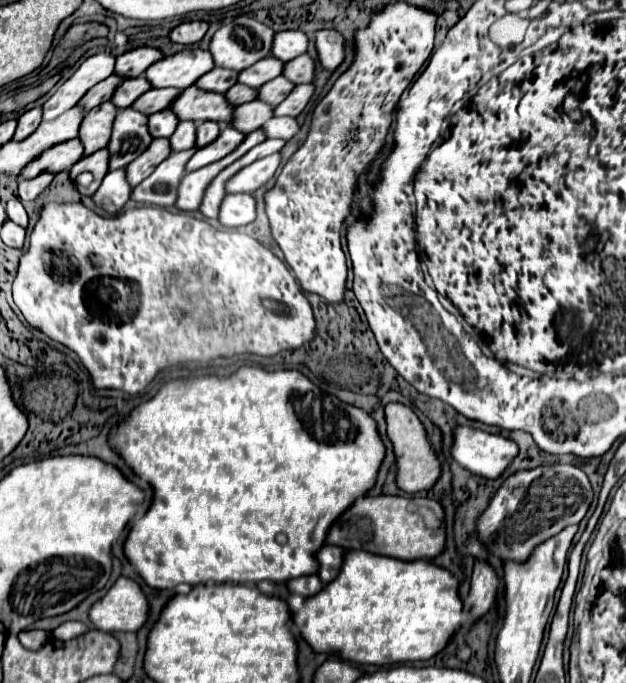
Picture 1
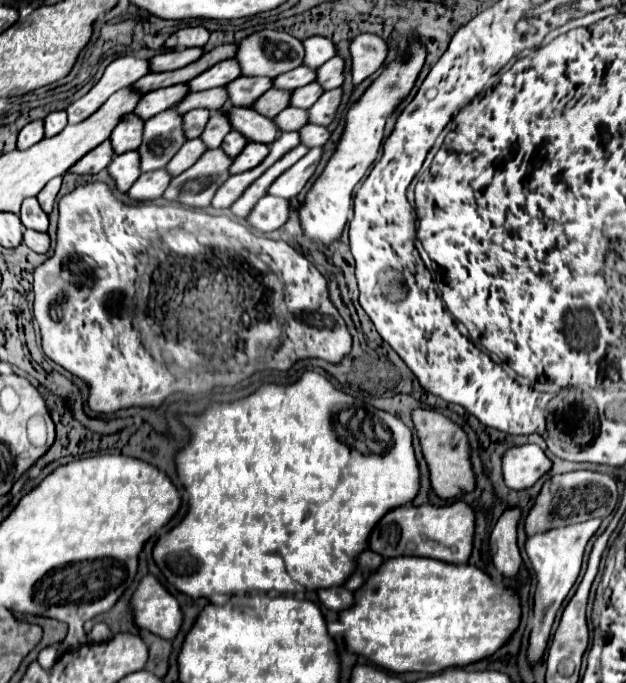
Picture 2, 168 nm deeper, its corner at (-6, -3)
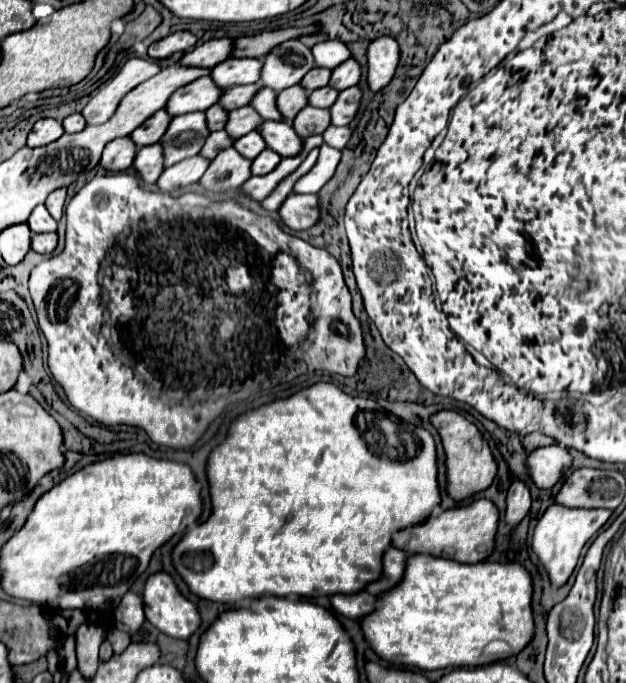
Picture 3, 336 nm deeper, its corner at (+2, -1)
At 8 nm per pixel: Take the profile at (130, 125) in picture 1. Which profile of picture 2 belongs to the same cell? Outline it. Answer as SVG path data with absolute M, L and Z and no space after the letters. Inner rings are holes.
M162 112L144 122L144 140L138 148L142 158L142 172L160 170L172 160L182 144L188 138L184 136L184 120L180 112Z

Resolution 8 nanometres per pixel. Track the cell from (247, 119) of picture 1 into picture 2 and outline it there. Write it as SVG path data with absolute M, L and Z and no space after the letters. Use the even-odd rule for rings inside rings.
M286 108L284 112L280 112L274 122L278 124L278 128L282 132L298 132L304 124L308 124L308 110L300 110L300 108Z

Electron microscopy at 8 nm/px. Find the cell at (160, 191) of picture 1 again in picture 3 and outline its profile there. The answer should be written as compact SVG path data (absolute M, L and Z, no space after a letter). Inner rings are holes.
M224 148L218 152L216 158L210 160L204 176L196 184L206 194L234 190L236 186L240 186L240 182L246 182L252 176L248 166L250 166L248 158L242 158L232 148Z

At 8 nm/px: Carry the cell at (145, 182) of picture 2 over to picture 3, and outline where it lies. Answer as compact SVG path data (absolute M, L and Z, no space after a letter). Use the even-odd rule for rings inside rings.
M192 156L192 158L186 158L174 166L168 166L166 170L162 170L162 174L158 176L156 180L156 186L162 190L162 192L176 192L180 188L186 188L190 184L194 184L200 174L204 174L206 166L208 166L210 160L206 158L200 158L200 156Z

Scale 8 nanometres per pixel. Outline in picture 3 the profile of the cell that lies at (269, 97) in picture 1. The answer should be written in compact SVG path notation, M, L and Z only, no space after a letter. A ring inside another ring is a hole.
M324 86L324 88L318 88L318 90L312 90L308 94L308 104L310 106L316 106L316 108L328 108L334 104L338 96L338 90L330 88L330 86Z

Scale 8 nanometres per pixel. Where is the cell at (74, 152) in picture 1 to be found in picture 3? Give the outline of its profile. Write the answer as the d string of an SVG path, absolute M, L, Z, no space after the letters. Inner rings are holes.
M114 138L108 142L100 156L100 166L110 172L128 170L132 164L132 154L136 154L136 146L130 138Z

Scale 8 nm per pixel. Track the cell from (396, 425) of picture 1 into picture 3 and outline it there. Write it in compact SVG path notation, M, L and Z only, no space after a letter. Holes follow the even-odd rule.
M440 410L430 416L430 424L438 430L444 454L446 454L446 494L452 500L464 500L476 492L486 490L496 476L496 462L490 454L488 442L484 442L478 428L462 414L452 410Z

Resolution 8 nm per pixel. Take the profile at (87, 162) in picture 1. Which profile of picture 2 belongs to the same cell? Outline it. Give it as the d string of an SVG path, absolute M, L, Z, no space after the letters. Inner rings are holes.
M136 150L120 154L112 160L108 166L110 176L116 180L116 186L120 192L128 192L128 188L140 178L140 156Z

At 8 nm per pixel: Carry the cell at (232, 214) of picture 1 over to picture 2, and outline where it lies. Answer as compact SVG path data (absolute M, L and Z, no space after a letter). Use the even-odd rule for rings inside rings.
M264 196L248 216L248 224L250 228L260 232L272 232L284 226L288 222L288 216L290 216L290 202L286 198Z

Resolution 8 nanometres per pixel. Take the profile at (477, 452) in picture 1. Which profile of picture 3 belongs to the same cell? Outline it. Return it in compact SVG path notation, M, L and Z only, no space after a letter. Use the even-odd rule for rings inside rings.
M552 444L534 448L524 460L526 478L538 488L552 488L564 476L564 470L570 466L570 462L570 454L562 446Z

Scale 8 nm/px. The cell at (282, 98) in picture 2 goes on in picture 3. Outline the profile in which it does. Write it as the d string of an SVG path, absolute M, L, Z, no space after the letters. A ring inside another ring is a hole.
M290 86L286 90L280 90L276 96L276 108L280 110L282 118L290 122L300 108L304 108L304 98L308 98L308 92L302 86Z

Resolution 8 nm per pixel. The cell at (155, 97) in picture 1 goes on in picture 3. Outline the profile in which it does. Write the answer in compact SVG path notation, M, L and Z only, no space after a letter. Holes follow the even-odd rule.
M256 82L256 84L248 84L248 86L232 86L232 88L226 88L226 90L222 90L222 94L218 98L218 106L222 106L224 110L240 108L240 106L244 106L244 104L250 102L250 98L256 94L256 90L260 86L262 84Z

